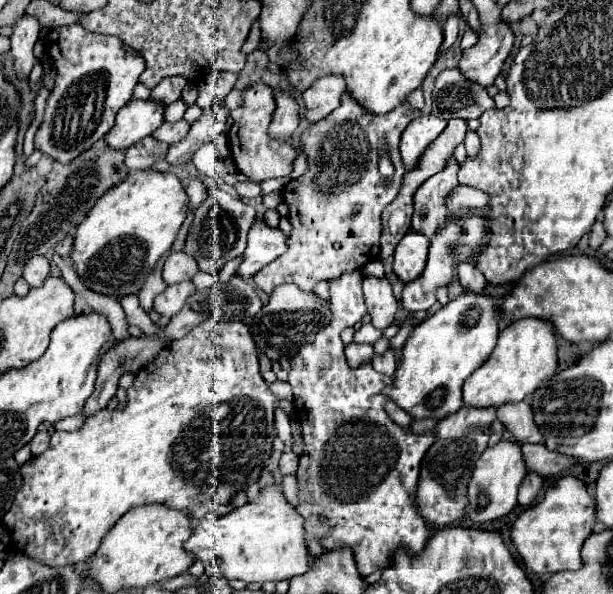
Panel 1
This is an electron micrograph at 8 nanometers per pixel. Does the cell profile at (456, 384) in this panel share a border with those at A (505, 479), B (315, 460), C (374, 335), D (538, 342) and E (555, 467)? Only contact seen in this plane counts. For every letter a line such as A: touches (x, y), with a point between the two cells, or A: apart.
A: apart
B: touches (384, 389)
C: apart
D: touches (480, 365)
E: apart

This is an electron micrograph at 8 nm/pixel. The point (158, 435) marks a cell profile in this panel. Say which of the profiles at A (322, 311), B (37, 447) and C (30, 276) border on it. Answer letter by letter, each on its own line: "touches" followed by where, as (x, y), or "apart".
A: touches (253, 339)
B: touches (45, 450)
C: apart

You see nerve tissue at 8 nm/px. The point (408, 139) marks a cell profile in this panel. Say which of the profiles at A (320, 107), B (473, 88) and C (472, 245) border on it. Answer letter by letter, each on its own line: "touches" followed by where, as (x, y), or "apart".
A: apart
B: touches (438, 116)
C: apart

